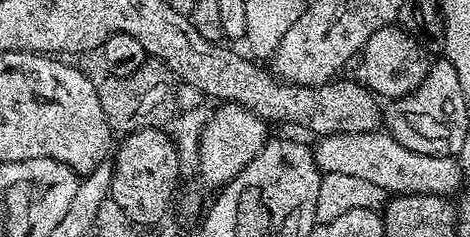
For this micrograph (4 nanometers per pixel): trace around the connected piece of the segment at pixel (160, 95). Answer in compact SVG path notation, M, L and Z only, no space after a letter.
M146 58L143 66L135 70L135 74L106 75L104 79L105 81L97 84L99 106L103 106L103 114L114 133L128 134L148 128L164 129L179 112L177 104L179 81L162 60Z

